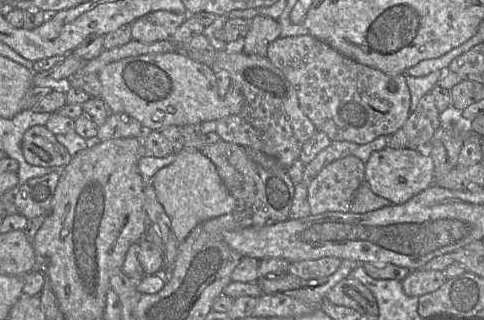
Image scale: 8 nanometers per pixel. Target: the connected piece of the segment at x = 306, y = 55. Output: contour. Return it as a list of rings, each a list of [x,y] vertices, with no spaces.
[[[311,35],[277,38],[269,44],[267,57],[295,89],[304,114],[331,141],[349,141],[364,145],[380,136],[392,136],[409,118],[411,93],[406,74],[389,76],[342,55]]]

